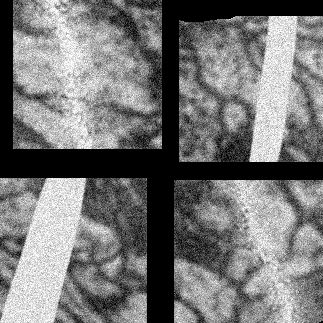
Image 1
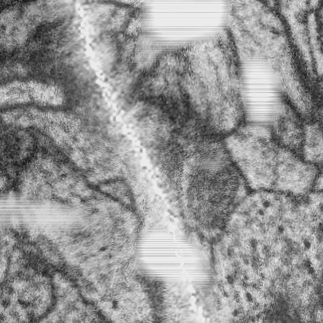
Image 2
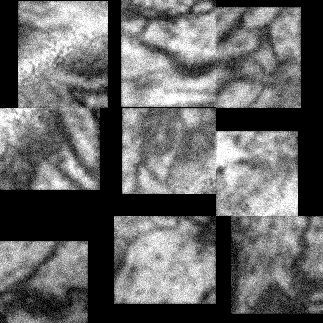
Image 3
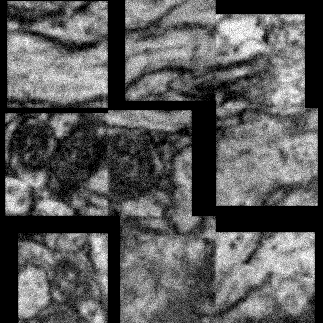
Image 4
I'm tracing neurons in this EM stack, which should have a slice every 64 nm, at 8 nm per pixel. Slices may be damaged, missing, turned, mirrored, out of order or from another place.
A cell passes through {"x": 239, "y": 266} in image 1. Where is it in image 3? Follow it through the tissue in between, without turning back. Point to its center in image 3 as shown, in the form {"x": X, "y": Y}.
{"x": 197, "y": 113}

